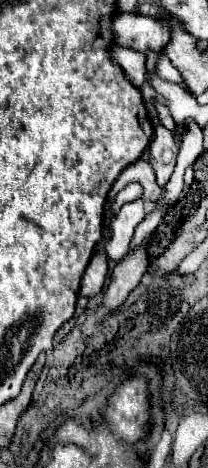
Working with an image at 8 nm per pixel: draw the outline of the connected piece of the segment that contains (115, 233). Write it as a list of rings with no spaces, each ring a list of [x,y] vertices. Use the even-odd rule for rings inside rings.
[[[143,201],[125,203],[117,217],[107,225],[109,237],[103,235],[103,239],[95,245],[95,253],[105,253],[109,261],[121,261],[129,251],[129,241],[133,237],[133,229],[145,219]]]

